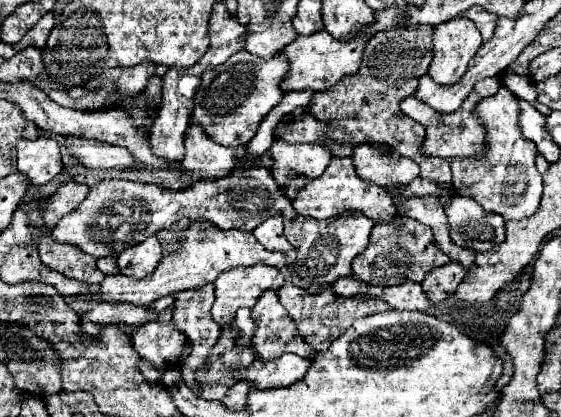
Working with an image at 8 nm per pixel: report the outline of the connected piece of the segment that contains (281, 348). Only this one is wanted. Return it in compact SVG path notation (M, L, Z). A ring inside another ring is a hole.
M264 292L250 312L256 320L252 348L258 358L274 360L286 352L294 352L304 358L312 358L316 354L298 334L296 322L278 300L278 292Z

